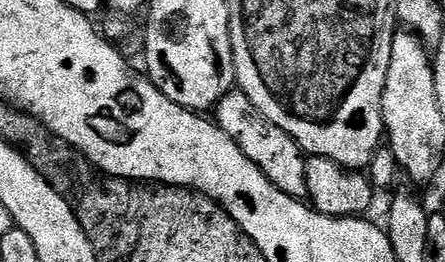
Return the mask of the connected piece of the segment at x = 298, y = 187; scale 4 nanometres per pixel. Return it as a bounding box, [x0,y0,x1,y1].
[216,90,308,199]

